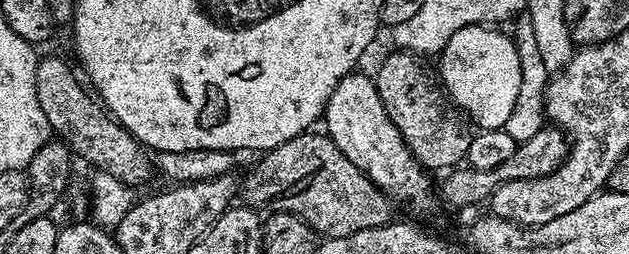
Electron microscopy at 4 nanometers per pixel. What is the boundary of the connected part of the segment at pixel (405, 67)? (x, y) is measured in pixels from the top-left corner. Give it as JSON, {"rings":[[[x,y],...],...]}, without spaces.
{"rings":[[[393,49],[390,52],[375,74],[375,82],[395,129],[399,129],[403,141],[422,167],[433,173],[440,167],[456,168],[468,156],[471,131],[465,128],[464,121],[457,116],[438,72],[434,68],[432,71],[422,56],[411,51]]]}

